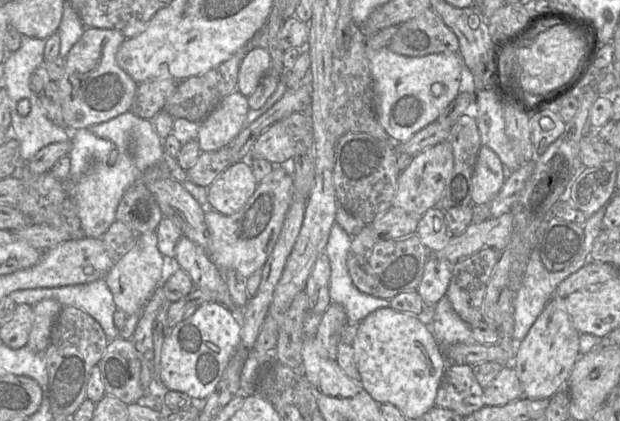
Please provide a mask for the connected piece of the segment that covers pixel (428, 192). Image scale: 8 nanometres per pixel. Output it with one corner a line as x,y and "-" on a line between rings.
447,141
440,142
414,155
408,167
400,172
392,206
400,207
416,215
423,215
428,209
435,207
451,176
453,165
453,152

